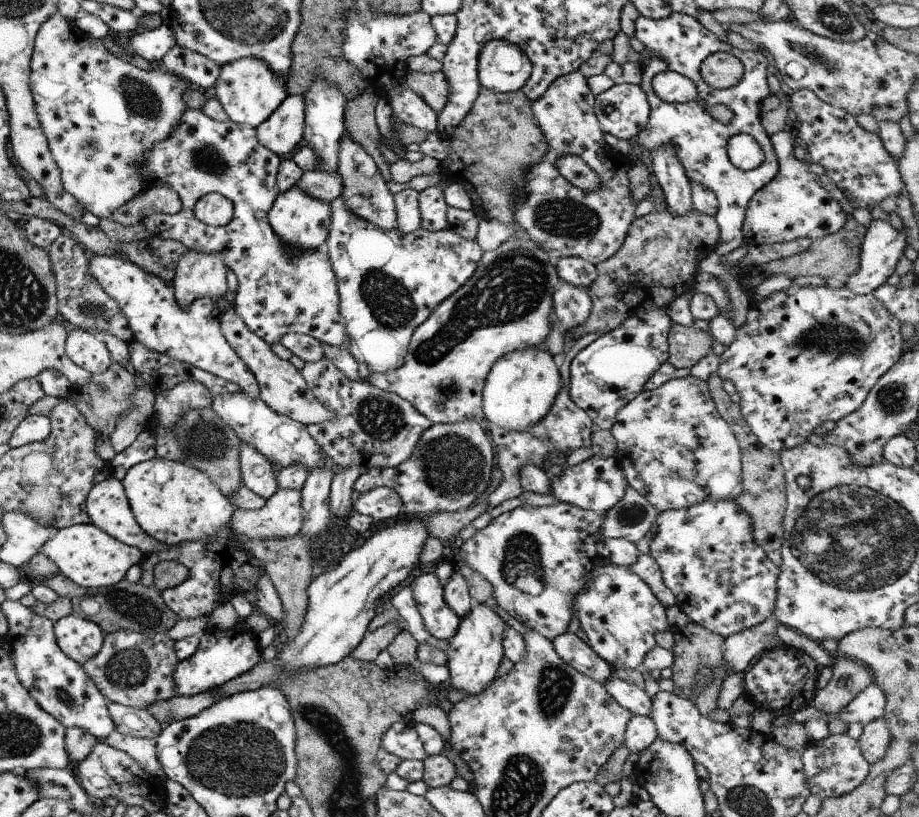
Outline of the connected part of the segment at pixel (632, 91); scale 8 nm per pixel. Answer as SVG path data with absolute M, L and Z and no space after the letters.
M616 82L615 85L595 96L595 116L603 133L622 140L637 138L637 134L646 128L651 108L645 90L640 85Z

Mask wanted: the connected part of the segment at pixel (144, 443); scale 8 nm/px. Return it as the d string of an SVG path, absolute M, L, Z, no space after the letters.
M142 431L138 438L126 450L118 453L109 464L111 476L122 481L132 466L155 458L157 456L155 445L154 436L150 432Z

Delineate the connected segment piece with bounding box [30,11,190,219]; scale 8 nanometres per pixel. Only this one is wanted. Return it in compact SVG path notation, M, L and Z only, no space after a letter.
M60 12L50 16L35 38L32 54L30 90L35 112L52 158L60 168L64 190L72 194L80 206L98 218L111 219L112 214L142 191L142 166L146 154L156 142L166 140L180 124L187 105L184 94L190 84L156 67L142 70L108 51L102 40L82 33Z

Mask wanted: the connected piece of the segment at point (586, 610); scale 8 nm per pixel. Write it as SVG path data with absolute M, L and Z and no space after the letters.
M603 562L603 565L597 564L592 568L590 573L584 587L586 592L574 596L572 617L575 613L588 645L611 669L640 669L646 653L657 645L654 634L670 628L665 606L650 587L627 567Z

